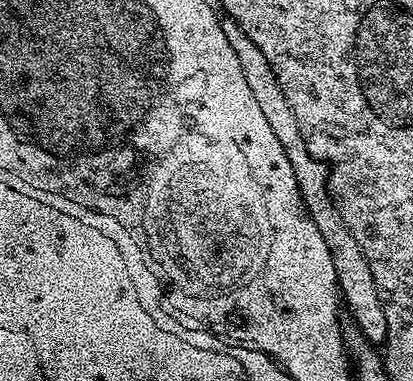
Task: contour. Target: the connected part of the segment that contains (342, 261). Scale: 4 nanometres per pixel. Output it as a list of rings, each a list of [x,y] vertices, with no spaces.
[[[224,17],[220,19],[222,33],[226,33],[226,41],[230,41],[230,49],[238,53],[238,65],[242,65],[242,77],[246,77],[246,85],[250,85],[250,93],[254,93],[254,101],[258,101],[258,109],[262,109],[266,116],[266,122],[270,124],[270,130],[278,142],[286,149],[286,157],[290,157],[290,169],[294,169],[294,177],[298,181],[298,193],[304,202],[304,209],[314,221],[322,241],[326,241],[326,249],[330,249],[330,257],[334,261],[334,273],[336,285],[340,292],[343,306],[352,314],[351,322],[363,335],[373,343],[380,345],[388,338],[388,326],[386,325],[386,309],[380,296],[378,285],[374,285],[374,273],[370,273],[370,265],[346,221],[342,221],[342,213],[332,200],[332,194],[328,188],[328,168],[319,163],[306,149],[306,137],[302,137],[302,129],[298,125],[298,117],[294,117],[294,109],[290,109],[290,101],[286,101],[286,93],[282,93],[282,87],[274,77],[274,69],[270,69],[270,61],[262,54],[262,49],[242,33],[242,29],[233,19]]]

